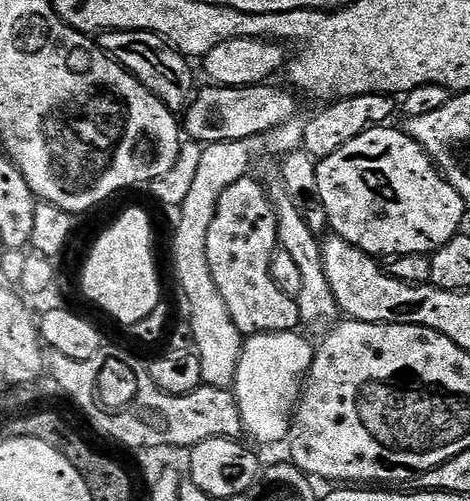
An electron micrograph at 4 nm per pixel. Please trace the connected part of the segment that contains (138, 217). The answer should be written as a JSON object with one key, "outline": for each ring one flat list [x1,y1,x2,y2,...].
{"outline":[[124,210,118,222,99,235,82,269,82,289,88,300,95,301,123,327,140,323,163,300,158,265,154,262,154,229,144,210]]}

